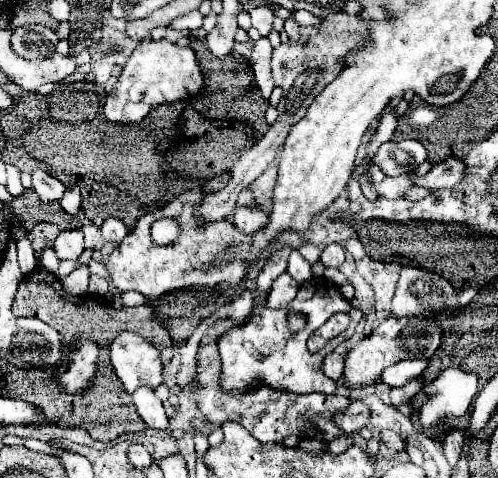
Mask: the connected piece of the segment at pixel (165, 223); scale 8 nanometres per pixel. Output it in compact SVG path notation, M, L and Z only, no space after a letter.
M160 218L150 228L152 242L158 246L172 246L180 236L180 224L174 218Z

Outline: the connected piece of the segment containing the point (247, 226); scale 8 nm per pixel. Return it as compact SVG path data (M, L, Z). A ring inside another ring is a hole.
M262 206L236 208L234 226L244 234L250 234L250 232L254 234L256 230L260 230L260 226L264 226L264 222L268 222L268 212Z

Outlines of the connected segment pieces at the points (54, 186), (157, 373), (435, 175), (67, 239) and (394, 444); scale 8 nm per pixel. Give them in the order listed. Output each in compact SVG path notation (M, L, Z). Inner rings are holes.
M44 170L32 172L32 188L42 202L56 202L62 198L62 194L66 190L66 186L60 180L56 180L54 176L50 176Z
M124 332L120 334L112 346L110 346L110 360L114 364L114 370L118 374L118 378L122 380L126 392L132 396L136 388L148 386L152 390L156 390L162 384L162 362L160 362L160 354L158 350L144 338L140 338L134 332Z
M448 158L440 164L434 164L432 170L424 176L412 176L412 182L416 186L426 186L426 188L432 188L432 190L438 190L438 188L454 188L458 186L466 176L466 164L460 160L460 158Z
M80 230L60 232L54 242L54 252L60 260L64 260L64 258L76 260L84 252L84 234Z
M384 430L382 434L380 434L380 440L386 444L386 448L390 448L390 450L404 450L404 440L396 434L396 432L392 432L392 430Z

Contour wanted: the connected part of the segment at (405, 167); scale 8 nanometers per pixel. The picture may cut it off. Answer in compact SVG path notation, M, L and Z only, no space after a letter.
M418 140L389 141L382 144L374 156L374 164L386 176L410 174L426 160L426 148Z

